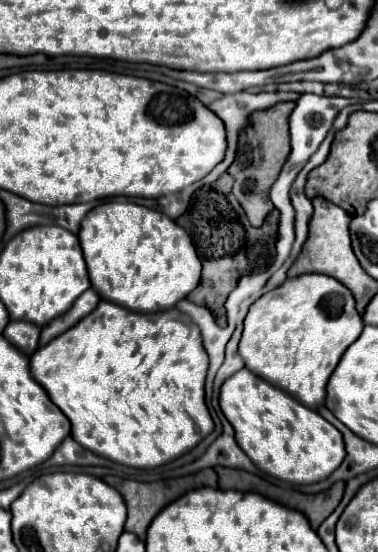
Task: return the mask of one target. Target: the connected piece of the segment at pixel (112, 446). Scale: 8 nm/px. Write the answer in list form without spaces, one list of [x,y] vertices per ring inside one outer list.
[[[101,300],[99,306],[81,322],[77,322],[71,330],[63,332],[61,336],[53,338],[47,346],[39,348],[33,356],[31,356],[31,374],[33,378],[45,388],[45,392],[49,394],[51,402],[69,418],[71,422],[71,434],[75,438],[75,442],[79,442],[83,448],[109,458],[113,462],[131,466],[131,468],[157,468],[163,466],[167,462],[173,462],[175,458],[187,454],[191,448],[195,448],[211,430],[213,430],[213,420],[211,414],[205,406],[205,376],[207,376],[207,352],[203,350],[201,344],[201,332],[199,326],[195,326],[193,322],[185,322],[173,316],[185,316],[181,314],[177,308],[169,308],[163,312],[153,312],[153,314],[139,314],[139,312],[131,312],[123,306],[117,306],[113,302]]]

